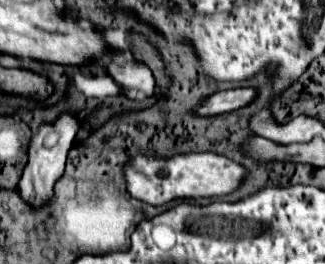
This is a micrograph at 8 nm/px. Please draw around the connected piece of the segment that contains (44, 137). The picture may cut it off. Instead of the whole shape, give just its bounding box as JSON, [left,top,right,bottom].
[19,114,81,208]

